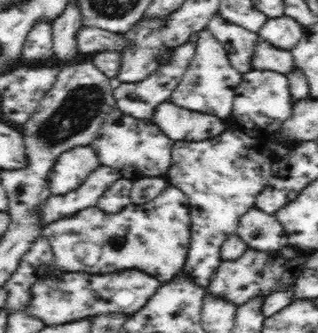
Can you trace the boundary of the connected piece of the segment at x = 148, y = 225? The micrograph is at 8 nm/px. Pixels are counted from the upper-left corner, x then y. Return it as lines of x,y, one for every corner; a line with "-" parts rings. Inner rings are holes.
168,185
150,203
128,205
123,209
124,211
120,213
106,214
97,206
90,207
44,226
42,237
46,237
50,243
57,271
106,275
106,273
124,271
124,269
140,269
158,279
162,284
173,279
186,265
191,241
191,216
186,195
182,193
182,190

